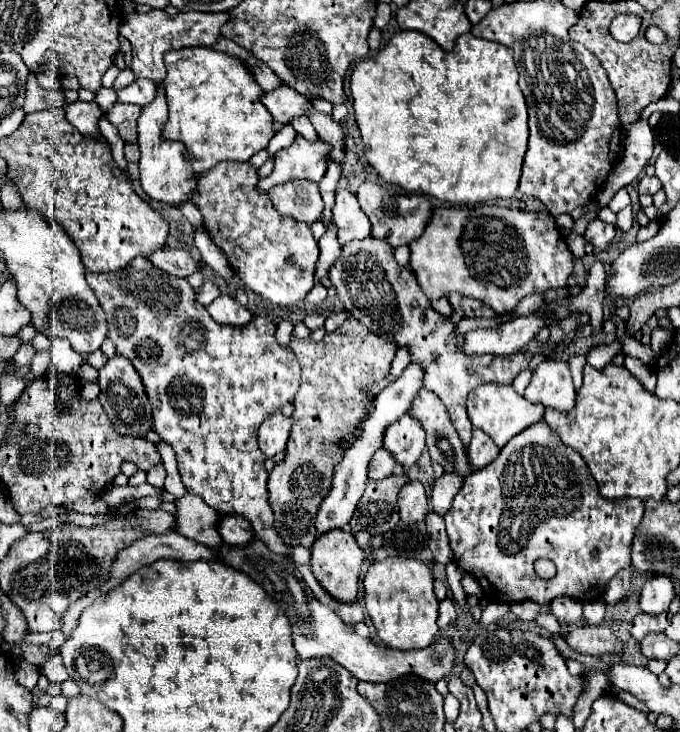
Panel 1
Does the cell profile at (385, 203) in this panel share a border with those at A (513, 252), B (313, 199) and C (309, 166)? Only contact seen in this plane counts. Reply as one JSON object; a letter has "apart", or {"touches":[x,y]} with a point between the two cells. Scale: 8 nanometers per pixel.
{"A":{"touches":[424,228]},"B":"apart","C":"apart"}

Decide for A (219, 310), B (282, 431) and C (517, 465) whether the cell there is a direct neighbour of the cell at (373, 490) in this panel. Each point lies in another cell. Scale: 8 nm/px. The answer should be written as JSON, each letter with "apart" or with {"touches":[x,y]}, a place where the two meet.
{"A":"apart","B":"apart","C":"apart"}

